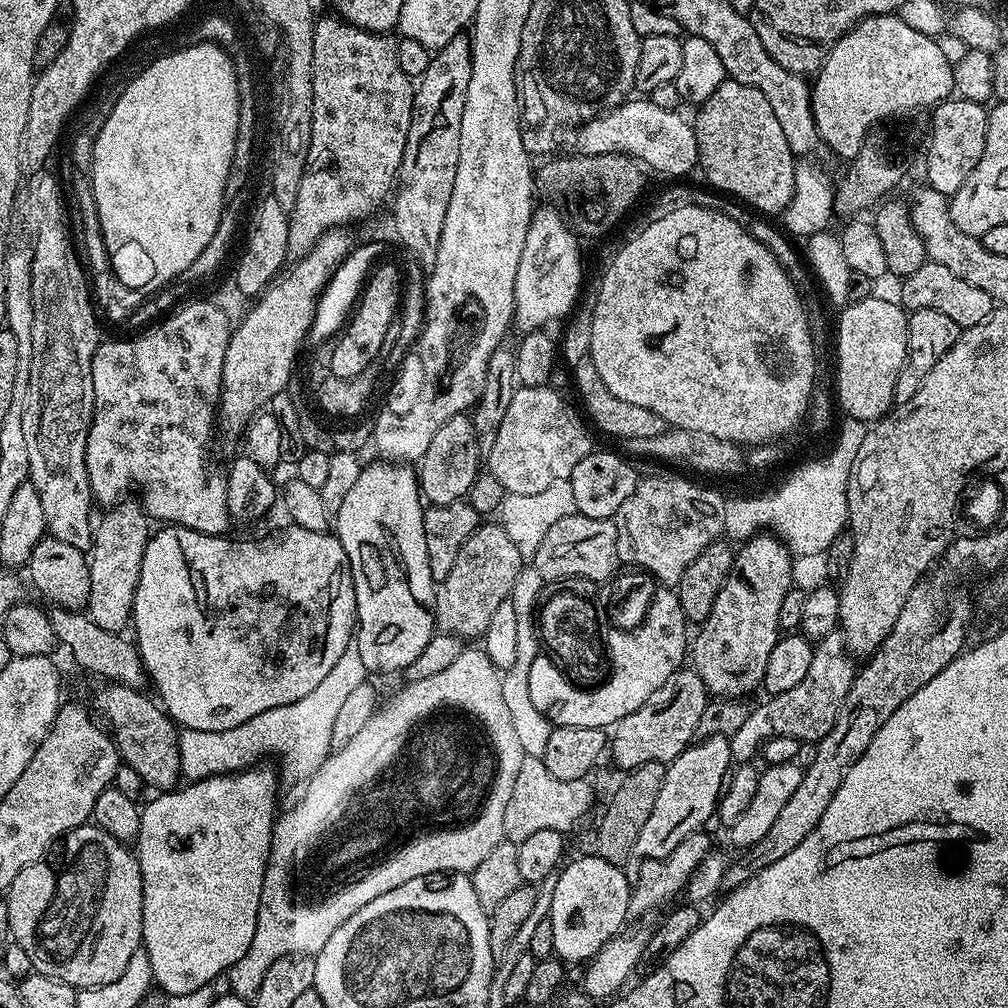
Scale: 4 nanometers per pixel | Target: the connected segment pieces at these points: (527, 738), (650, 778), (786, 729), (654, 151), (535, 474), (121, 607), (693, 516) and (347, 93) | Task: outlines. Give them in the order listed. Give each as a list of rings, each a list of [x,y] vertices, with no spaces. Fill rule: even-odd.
[[[526,566],[518,574],[511,594],[511,602],[518,620],[517,645],[515,646],[514,662],[502,672],[502,698],[506,698],[506,707],[510,709],[510,718],[514,722],[514,730],[518,733],[518,742],[522,742],[525,756],[543,757],[546,742],[550,742],[553,724],[530,702],[530,690],[526,678],[530,678],[530,662],[541,655],[542,645],[538,635],[538,601],[541,599],[540,587],[546,582],[542,574],[531,566]],[[537,599],[537,600],[536,600]]]
[[[646,762],[642,766],[631,769],[628,776],[616,788],[616,793],[608,800],[604,813],[600,816],[600,825],[594,828],[597,840],[595,855],[600,856],[606,862],[623,867],[627,861],[631,861],[634,842],[646,820],[650,818],[650,810],[654,810],[654,801],[658,798],[658,790],[662,788],[665,765],[658,762]]]
[[[835,630],[815,641],[810,670],[806,670],[802,682],[782,694],[764,698],[757,708],[753,707],[749,711],[746,722],[742,722],[742,726],[738,726],[736,733],[730,737],[733,761],[751,761],[761,746],[775,736],[794,738],[801,742],[818,742],[832,729],[838,718],[838,710],[857,673],[852,663],[853,657],[839,631]]]
[[[629,98],[593,120],[584,121],[573,131],[576,132],[572,136],[572,144],[576,147],[573,149],[582,156],[616,154],[635,158],[645,169],[653,168],[656,172],[676,176],[672,178],[684,178],[698,164],[695,127],[689,121],[687,124],[679,111],[662,110],[662,106],[654,106],[651,98],[636,99]]]
[[[523,386],[517,387],[512,393],[510,398],[510,407],[506,410],[506,418],[502,418],[502,426],[498,429],[498,438],[494,442],[494,450],[490,450],[490,454],[486,458],[486,468],[487,471],[494,474],[494,478],[498,478],[498,482],[502,482],[505,493],[522,494],[522,495],[532,495],[539,494],[546,487],[553,485],[554,482],[557,482],[558,479],[568,480],[572,476],[572,471],[574,466],[578,466],[578,462],[582,462],[582,458],[586,458],[586,454],[590,451],[593,451],[594,444],[592,440],[588,437],[588,428],[589,425],[583,424],[580,421],[580,416],[559,396],[558,393],[552,389],[552,386],[545,386],[543,388],[525,388]]]
[[[136,498],[121,499],[119,504],[113,504],[107,509],[108,512],[104,517],[99,517],[98,523],[94,528],[94,543],[90,549],[90,559],[88,569],[90,570],[90,598],[86,609],[87,615],[92,617],[94,622],[98,622],[98,626],[102,626],[102,630],[110,630],[111,632],[120,634],[129,627],[132,619],[132,603],[134,602],[134,594],[138,586],[138,578],[140,577],[140,567],[142,566],[142,554],[144,547],[148,544],[150,535],[150,517],[144,511],[144,505]]]
[[[672,474],[676,476],[648,476],[637,479],[634,494],[630,494],[630,498],[626,498],[626,502],[622,502],[622,506],[615,514],[616,529],[618,530],[618,558],[621,565],[633,564],[636,568],[645,568],[647,575],[651,579],[665,585],[679,585],[682,574],[686,574],[686,566],[690,566],[690,562],[694,562],[694,558],[698,558],[698,554],[702,554],[702,550],[706,550],[706,546],[710,546],[714,541],[721,539],[724,532],[724,505],[725,497],[720,497],[712,488],[703,488],[700,484],[695,484],[692,480],[687,480],[687,475]]]
[[[335,14],[320,16],[314,26],[314,54],[312,55],[312,85],[314,86],[314,114],[312,115],[312,129],[310,130],[310,150],[306,158],[306,170],[302,174],[302,186],[298,186],[298,202],[290,209],[288,222],[288,255],[293,261],[301,260],[315,244],[334,228],[352,226],[355,220],[364,220],[384,199],[389,199],[394,185],[400,175],[400,163],[402,154],[406,150],[406,138],[410,134],[410,122],[412,121],[412,97],[414,84],[409,76],[402,74],[402,66],[398,66],[398,50],[396,40],[391,35],[379,32],[367,32],[361,28],[355,28]]]

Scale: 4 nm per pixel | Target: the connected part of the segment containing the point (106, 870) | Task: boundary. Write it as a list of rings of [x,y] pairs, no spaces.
[[[91,822],[78,826],[73,832],[68,833],[63,837],[63,844],[64,849],[61,850],[56,864],[48,864],[47,859],[39,860],[26,866],[26,870],[22,870],[22,874],[18,874],[18,878],[14,878],[14,882],[6,893],[8,931],[14,943],[22,946],[22,950],[26,950],[35,971],[46,974],[50,978],[58,978],[62,982],[74,986],[77,990],[102,986],[106,982],[114,982],[114,978],[119,978],[122,970],[126,970],[127,964],[130,963],[130,957],[134,955],[134,950],[138,950],[142,946],[144,935],[142,934],[142,870],[140,869],[140,860],[125,841],[106,834],[106,830],[102,830],[97,824]]]

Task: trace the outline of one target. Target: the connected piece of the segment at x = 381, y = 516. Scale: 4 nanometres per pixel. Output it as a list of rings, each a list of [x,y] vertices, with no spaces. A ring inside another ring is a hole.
[[[380,462],[384,464],[368,464],[365,463],[361,467],[358,474],[358,482],[354,482],[354,486],[346,494],[346,498],[342,502],[342,506],[334,514],[334,535],[342,542],[342,550],[346,550],[346,558],[348,565],[352,571],[352,581],[354,582],[354,598],[356,599],[356,623],[360,629],[358,632],[358,643],[361,649],[369,650],[372,648],[372,656],[370,652],[370,668],[375,672],[396,672],[403,673],[406,666],[410,666],[410,662],[414,662],[414,658],[418,658],[418,654],[422,654],[422,649],[426,647],[426,642],[430,642],[430,638],[434,635],[436,628],[436,617],[433,609],[436,606],[436,586],[437,581],[433,580],[430,574],[430,558],[426,558],[426,530],[424,529],[424,509],[425,501],[420,495],[420,481],[417,473],[412,472],[407,463],[404,462]]]

